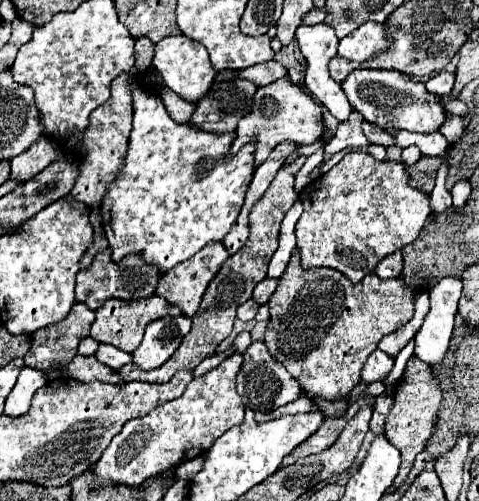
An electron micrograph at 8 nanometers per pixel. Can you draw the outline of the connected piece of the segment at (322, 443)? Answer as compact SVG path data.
M366 396L349 406L345 416L342 416L342 418L326 418L326 422L322 424L322 428L320 428L312 438L308 438L306 442L302 442L292 454L286 456L286 462L292 464L292 462L296 462L298 458L304 458L304 456L308 456L308 454L318 454L318 452L330 448L330 446L338 440L342 428L344 428L346 422L356 414L358 408L364 404L374 404L374 402L374 396Z

